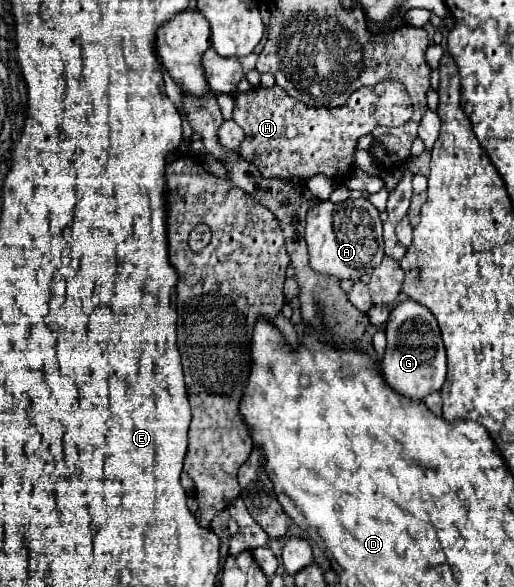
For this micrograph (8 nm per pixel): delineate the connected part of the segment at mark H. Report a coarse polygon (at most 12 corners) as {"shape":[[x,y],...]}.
{"shape":[[394,81],[336,109],[280,87],[234,95],[240,155],[264,177],[344,179],[358,137],[402,125]]}

